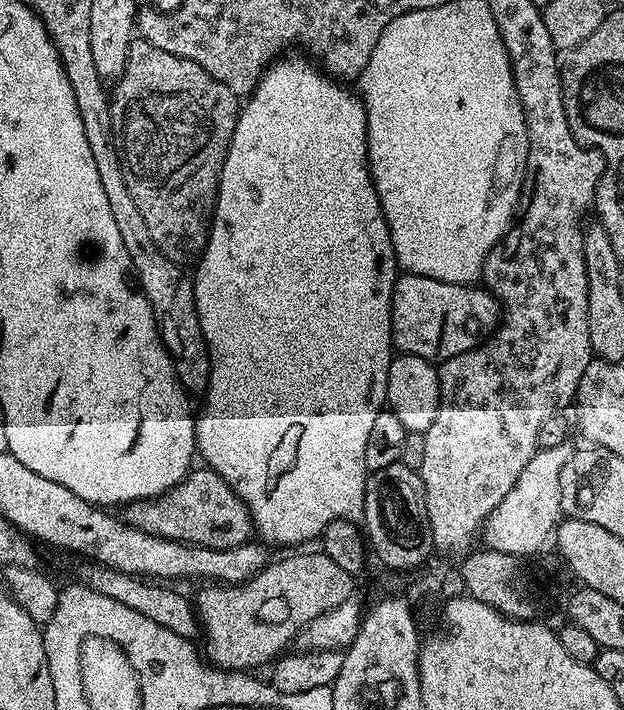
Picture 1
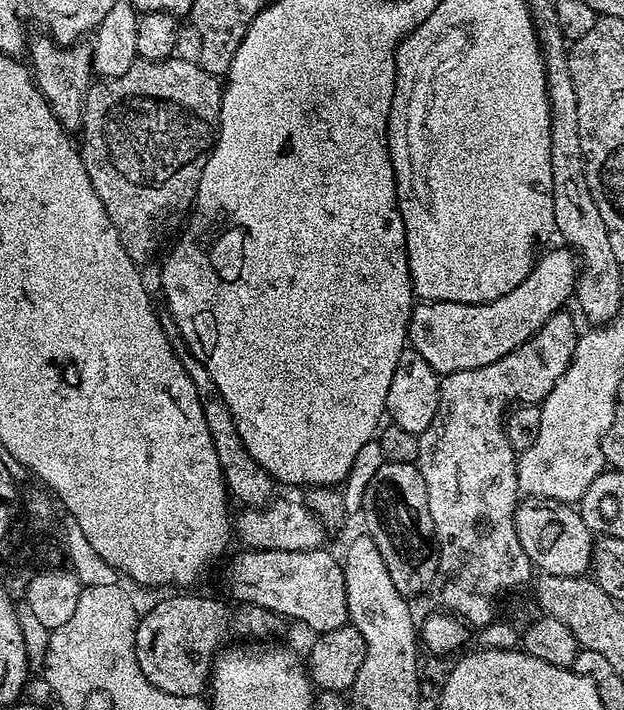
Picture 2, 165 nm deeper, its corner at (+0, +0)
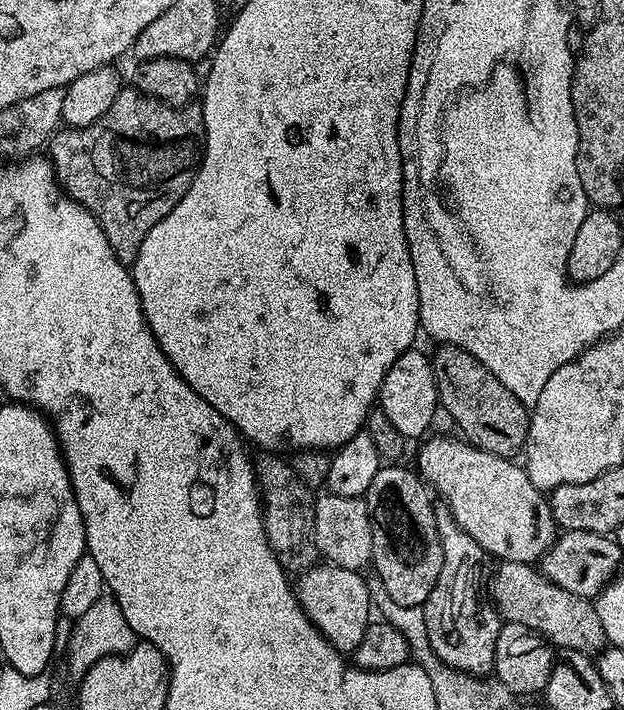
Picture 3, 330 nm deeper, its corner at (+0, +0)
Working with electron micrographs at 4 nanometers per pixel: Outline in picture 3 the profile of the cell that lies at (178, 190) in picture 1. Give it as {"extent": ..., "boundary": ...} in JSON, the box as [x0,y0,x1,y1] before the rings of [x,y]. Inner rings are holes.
{"extent":[46,86,204,266],"boundary":[[[124,86],[117,94],[114,104],[92,125],[81,128],[64,126],[53,132],[52,139],[46,145],[46,152],[52,161],[56,183],[83,208],[90,210],[90,214],[94,214],[94,218],[102,226],[110,246],[116,251],[117,258],[130,266],[136,261],[136,255],[142,246],[142,238],[146,238],[146,234],[150,234],[150,230],[154,230],[154,226],[158,226],[158,222],[162,222],[162,218],[166,218],[166,214],[170,214],[170,210],[174,210],[174,206],[178,206],[178,202],[184,197],[186,190],[190,190],[190,182],[194,182],[196,171],[204,160],[204,113],[199,103],[186,104],[183,108],[171,108],[168,104],[162,103],[161,100],[155,100],[153,96],[140,92],[135,86]]]}

